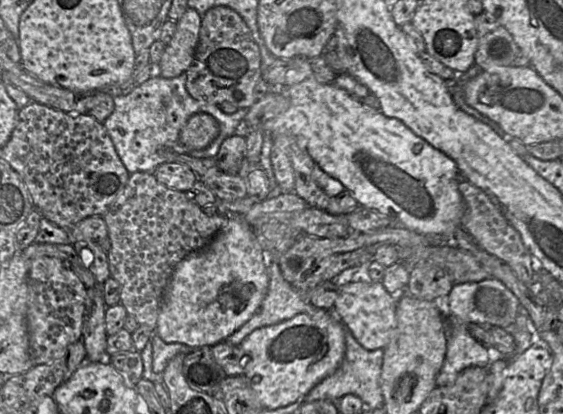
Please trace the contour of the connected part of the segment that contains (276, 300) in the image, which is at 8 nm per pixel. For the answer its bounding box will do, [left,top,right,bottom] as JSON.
[224,255,323,345]

